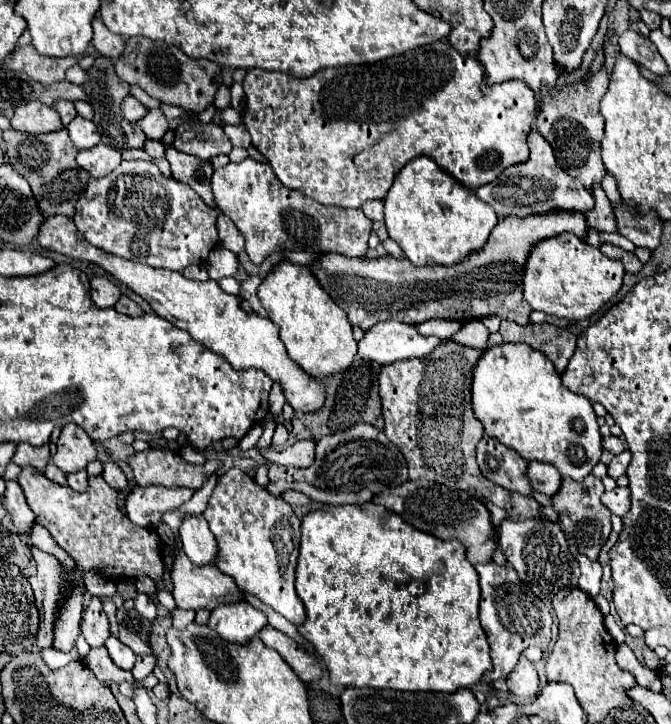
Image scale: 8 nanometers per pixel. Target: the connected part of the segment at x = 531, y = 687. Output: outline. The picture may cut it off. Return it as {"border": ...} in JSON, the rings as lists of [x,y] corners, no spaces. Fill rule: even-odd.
{"border":[[[522,655],[518,659],[518,665],[514,667],[512,675],[508,675],[508,679],[506,679],[508,691],[522,699],[534,699],[538,693],[536,683],[538,683],[538,673],[536,673],[534,665]]]}

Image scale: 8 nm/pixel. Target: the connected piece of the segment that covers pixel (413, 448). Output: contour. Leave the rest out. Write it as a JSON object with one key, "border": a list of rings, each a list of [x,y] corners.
{"border":[[[444,343],[436,347],[430,357],[384,365],[380,369],[378,381],[384,433],[406,457],[410,479],[428,479],[476,495],[490,511],[492,535],[496,537],[504,519],[542,519],[542,507],[532,497],[516,495],[502,489],[500,485],[490,483],[478,469],[476,443],[482,439],[484,429],[482,423],[474,417],[470,405],[470,383],[472,367],[482,353],[482,349]]]}

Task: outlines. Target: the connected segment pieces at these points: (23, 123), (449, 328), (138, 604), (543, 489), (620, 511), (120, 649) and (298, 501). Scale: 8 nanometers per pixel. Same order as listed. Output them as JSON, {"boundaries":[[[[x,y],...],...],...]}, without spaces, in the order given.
{"boundaries":[[[[30,101],[30,103],[24,103],[14,109],[12,127],[16,131],[40,135],[40,133],[60,131],[64,125],[62,125],[60,115],[54,107],[48,107],[40,101]]],[[[430,319],[424,323],[414,325],[422,335],[438,335],[438,337],[450,337],[452,331],[456,331],[460,327],[458,321],[450,321],[450,319]]],[[[138,593],[136,599],[134,599],[134,609],[148,621],[154,621],[156,619],[156,605],[150,601],[148,595],[144,593]]],[[[530,461],[528,463],[528,477],[532,487],[538,493],[544,495],[556,495],[556,491],[560,491],[562,485],[562,475],[556,471],[556,467],[548,465],[548,463],[540,463],[540,461]]],[[[616,487],[612,491],[606,491],[602,495],[602,503],[618,517],[622,517],[628,507],[630,507],[630,491],[628,489],[622,489],[622,487]]],[[[108,637],[108,641],[106,641],[106,649],[108,649],[108,653],[110,653],[110,659],[120,667],[120,669],[132,669],[134,667],[134,663],[136,663],[136,655],[124,645],[124,643],[120,643],[120,639],[118,637]]],[[[284,491],[282,499],[288,501],[292,507],[296,507],[296,505],[310,505],[312,503],[312,499],[308,495],[300,493],[300,491]]]]}

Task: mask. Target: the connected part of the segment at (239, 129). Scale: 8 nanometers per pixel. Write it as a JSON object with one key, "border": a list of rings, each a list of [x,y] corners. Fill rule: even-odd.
{"border":[[[222,123],[222,128],[228,135],[233,147],[248,149],[251,146],[251,137],[243,124],[238,126]]]}

